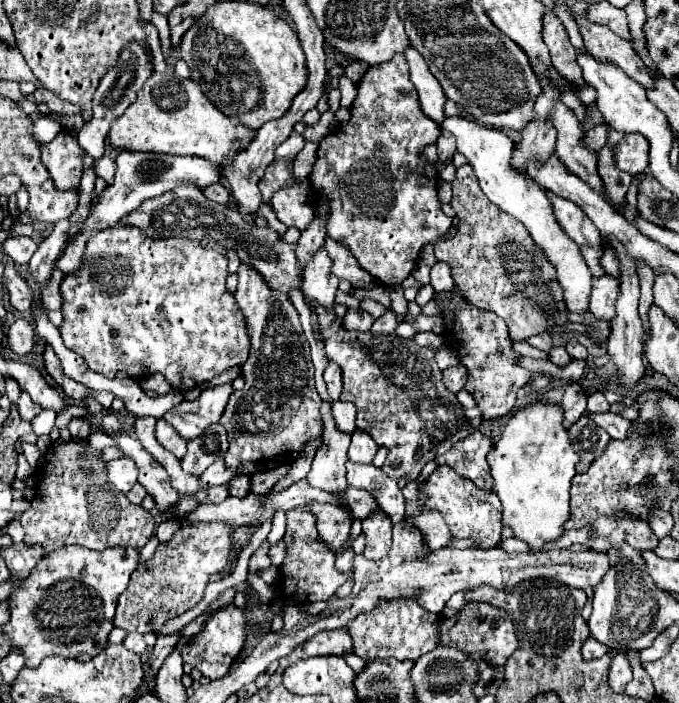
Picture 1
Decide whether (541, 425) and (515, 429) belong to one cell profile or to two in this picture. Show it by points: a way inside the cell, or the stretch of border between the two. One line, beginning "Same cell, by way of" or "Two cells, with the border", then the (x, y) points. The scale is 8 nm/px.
Same cell, by way of (531, 434)

